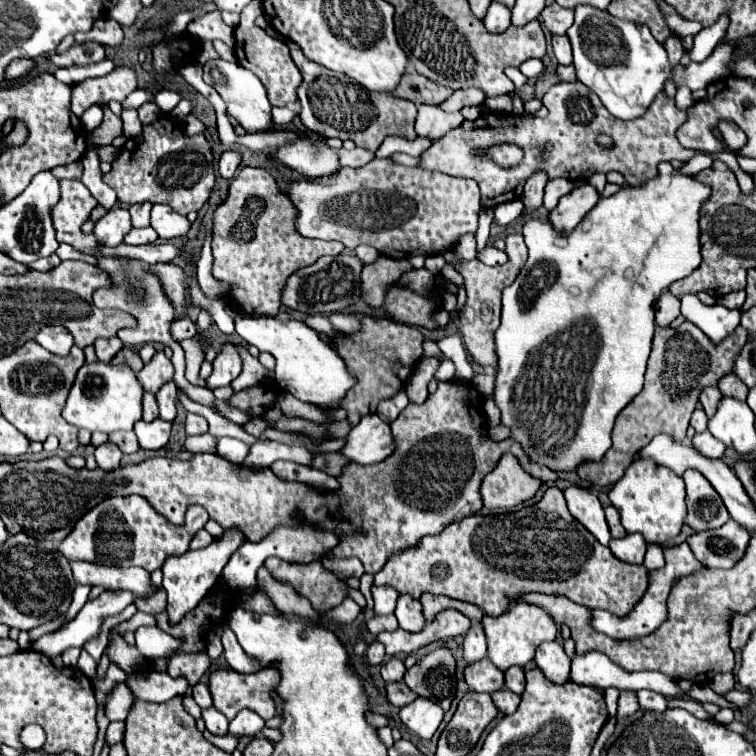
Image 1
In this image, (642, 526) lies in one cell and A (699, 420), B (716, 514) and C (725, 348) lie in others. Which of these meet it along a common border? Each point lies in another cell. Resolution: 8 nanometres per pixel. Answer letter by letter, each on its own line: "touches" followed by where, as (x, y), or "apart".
A: apart
B: touches (685, 498)
C: touches (622, 475)

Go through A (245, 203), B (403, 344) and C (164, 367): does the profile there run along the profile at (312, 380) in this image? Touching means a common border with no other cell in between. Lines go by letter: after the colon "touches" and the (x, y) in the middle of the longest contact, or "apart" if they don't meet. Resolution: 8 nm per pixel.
A: touches (256, 315)
B: touches (344, 364)
C: apart

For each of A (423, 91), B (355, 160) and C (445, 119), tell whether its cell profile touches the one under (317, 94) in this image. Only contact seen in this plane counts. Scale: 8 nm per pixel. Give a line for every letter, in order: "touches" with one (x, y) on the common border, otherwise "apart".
A: touches (404, 98)
B: touches (365, 149)
C: touches (414, 122)

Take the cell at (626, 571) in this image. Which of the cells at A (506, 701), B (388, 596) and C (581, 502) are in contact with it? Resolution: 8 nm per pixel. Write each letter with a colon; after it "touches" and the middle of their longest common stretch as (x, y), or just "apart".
A: apart
B: touches (389, 587)
C: touches (580, 522)

